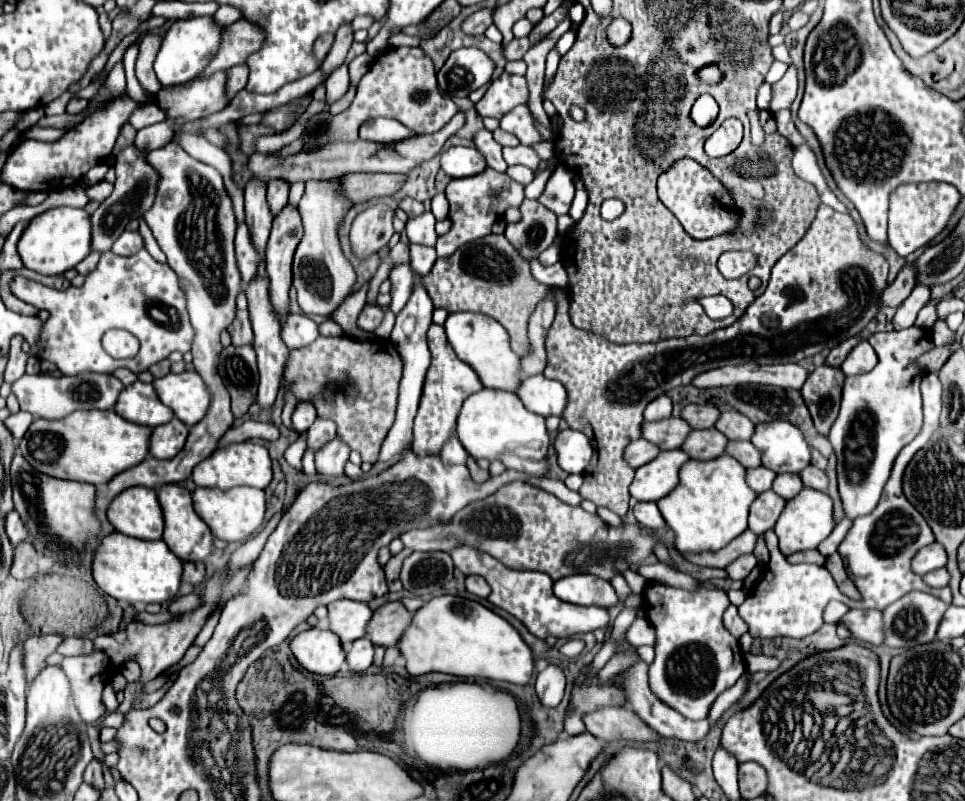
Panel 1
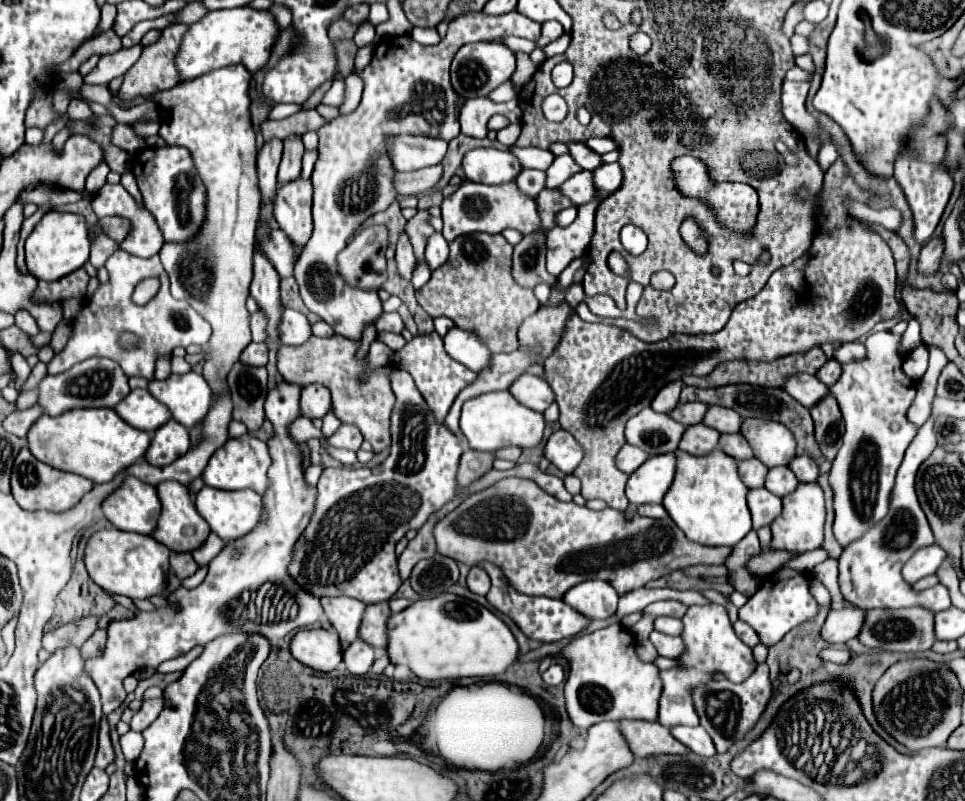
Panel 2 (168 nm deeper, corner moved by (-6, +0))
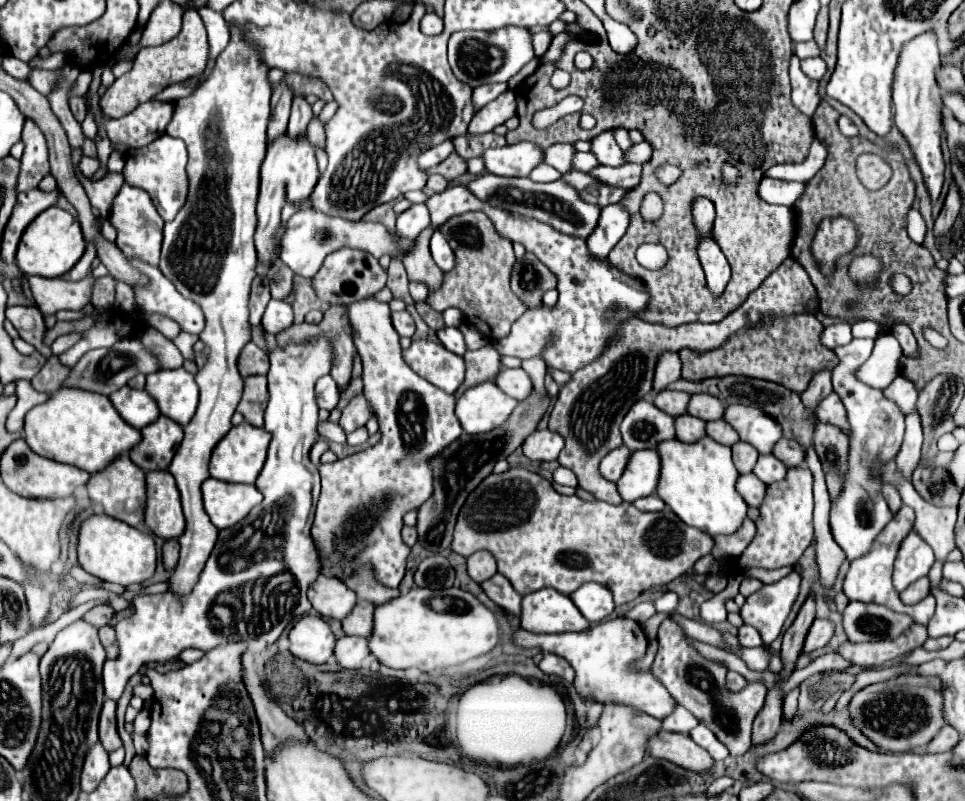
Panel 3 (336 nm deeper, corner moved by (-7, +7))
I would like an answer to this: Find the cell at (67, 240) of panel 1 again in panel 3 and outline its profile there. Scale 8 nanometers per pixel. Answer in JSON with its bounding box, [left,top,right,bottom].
[16,206,86,278]

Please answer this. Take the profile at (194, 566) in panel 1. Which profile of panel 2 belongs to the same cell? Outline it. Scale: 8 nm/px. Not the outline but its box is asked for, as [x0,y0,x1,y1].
[171,553,197,579]

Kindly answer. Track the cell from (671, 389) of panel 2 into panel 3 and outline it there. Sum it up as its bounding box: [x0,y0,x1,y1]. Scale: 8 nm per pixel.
[654,352,682,392]

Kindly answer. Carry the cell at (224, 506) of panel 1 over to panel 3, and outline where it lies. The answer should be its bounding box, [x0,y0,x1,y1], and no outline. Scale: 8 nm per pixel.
[204,478,262,530]

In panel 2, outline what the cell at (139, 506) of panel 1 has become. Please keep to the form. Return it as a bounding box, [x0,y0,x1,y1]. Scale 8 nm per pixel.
[103,477,161,535]

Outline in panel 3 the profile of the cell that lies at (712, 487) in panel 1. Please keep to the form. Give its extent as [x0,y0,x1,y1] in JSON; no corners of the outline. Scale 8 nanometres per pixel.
[656,436,748,536]

